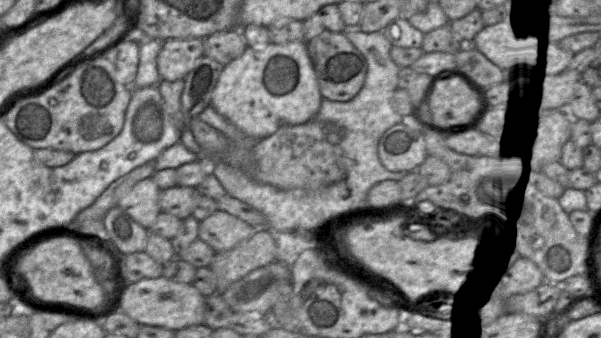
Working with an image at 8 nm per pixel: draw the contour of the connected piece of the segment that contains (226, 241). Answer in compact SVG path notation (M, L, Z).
M217 210L199 223L198 239L219 253L234 248L248 239L254 231L245 221L223 210Z

